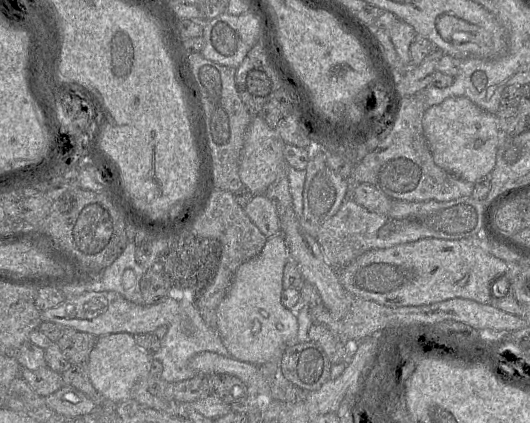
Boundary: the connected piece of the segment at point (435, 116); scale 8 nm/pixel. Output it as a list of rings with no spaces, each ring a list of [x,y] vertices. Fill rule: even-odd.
[[[449,97],[426,109],[422,127],[433,160],[437,166],[454,176],[476,183],[488,177],[495,167],[496,152],[501,133],[496,116],[490,114],[465,97]]]

